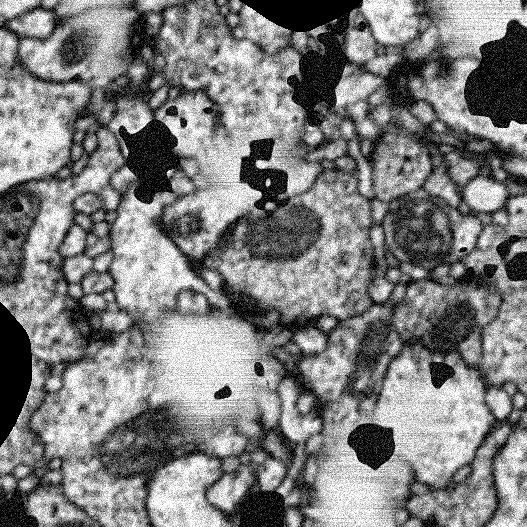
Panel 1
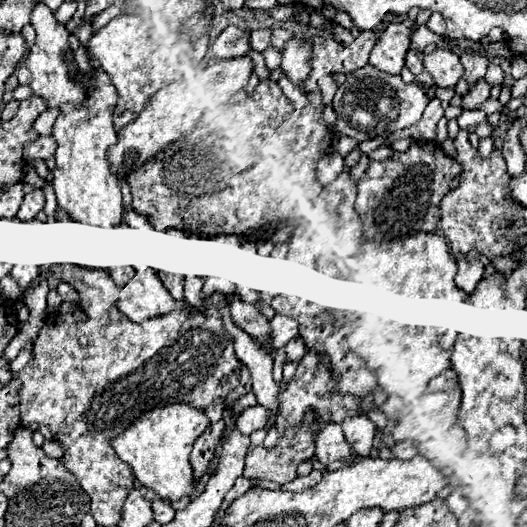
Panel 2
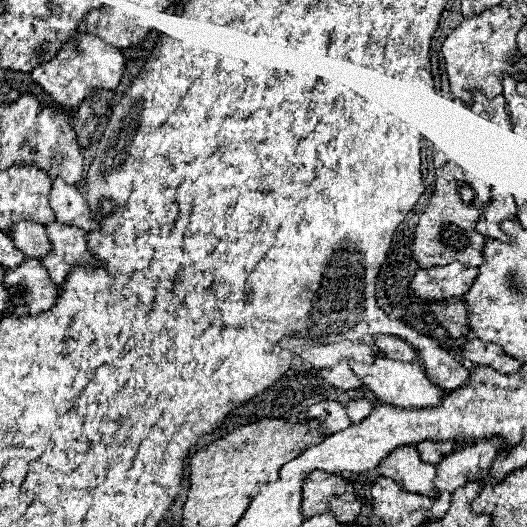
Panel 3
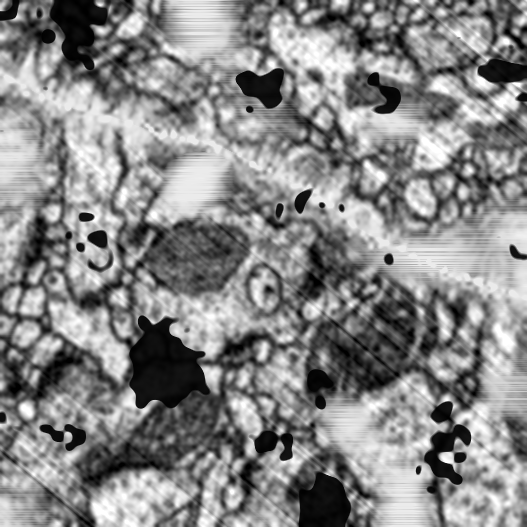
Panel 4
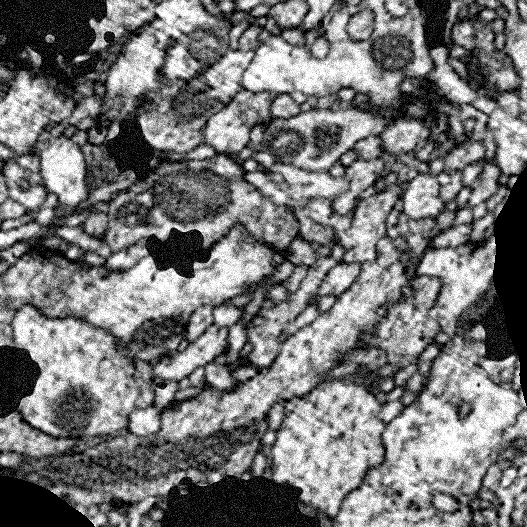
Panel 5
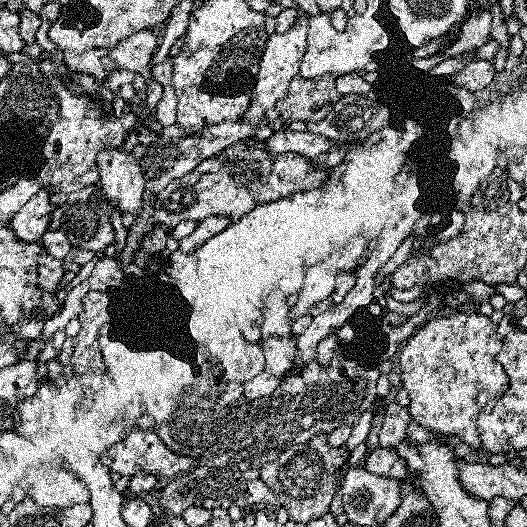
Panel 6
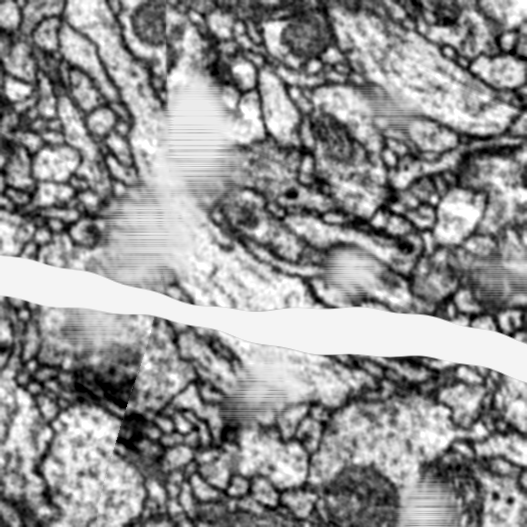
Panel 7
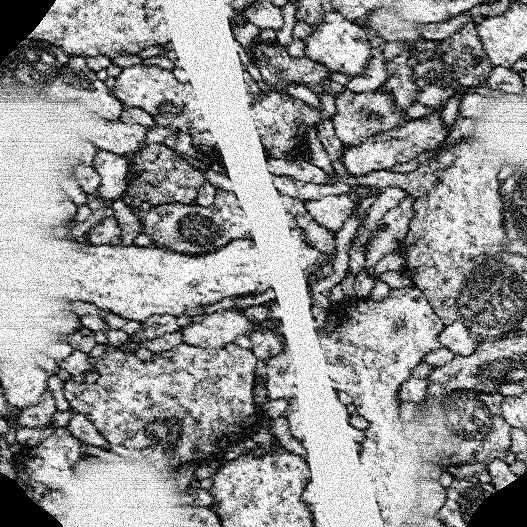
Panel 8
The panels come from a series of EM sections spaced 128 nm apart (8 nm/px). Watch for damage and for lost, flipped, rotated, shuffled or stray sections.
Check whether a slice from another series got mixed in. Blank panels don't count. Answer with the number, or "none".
3

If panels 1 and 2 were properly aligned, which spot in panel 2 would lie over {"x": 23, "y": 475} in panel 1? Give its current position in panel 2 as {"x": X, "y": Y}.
{"x": 6, "y": 451}

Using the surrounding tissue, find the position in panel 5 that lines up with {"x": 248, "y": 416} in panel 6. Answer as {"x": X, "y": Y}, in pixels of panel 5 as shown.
{"x": 121, "y": 446}

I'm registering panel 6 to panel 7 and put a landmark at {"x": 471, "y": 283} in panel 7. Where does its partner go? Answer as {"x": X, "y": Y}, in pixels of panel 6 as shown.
{"x": 99, "y": 221}

